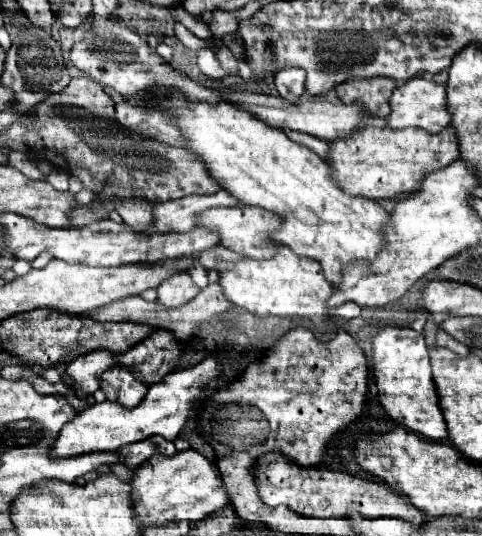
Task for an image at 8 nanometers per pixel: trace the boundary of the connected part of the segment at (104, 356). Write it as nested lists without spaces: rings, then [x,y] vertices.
[[[93,351],[79,355],[79,359],[71,361],[63,373],[65,383],[77,383],[85,393],[95,393],[101,383],[101,375],[113,367],[115,355],[111,351]]]

